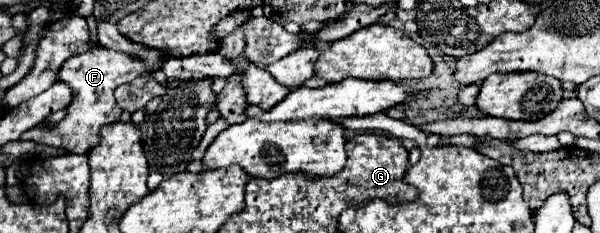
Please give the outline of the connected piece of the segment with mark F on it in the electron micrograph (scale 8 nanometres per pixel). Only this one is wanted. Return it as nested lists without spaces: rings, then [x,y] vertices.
[[[100,47],[100,51],[88,51],[84,55],[74,55],[60,69],[60,81],[68,83],[74,89],[74,103],[68,105],[66,117],[50,131],[34,127],[34,129],[28,129],[20,139],[44,143],[44,145],[52,145],[52,147],[62,147],[70,153],[88,153],[92,149],[92,145],[98,141],[100,127],[120,119],[122,109],[118,107],[118,103],[114,99],[114,89],[118,85],[124,85],[140,75],[148,75],[148,73],[150,73],[150,69],[138,57],[128,55],[124,51]]]

